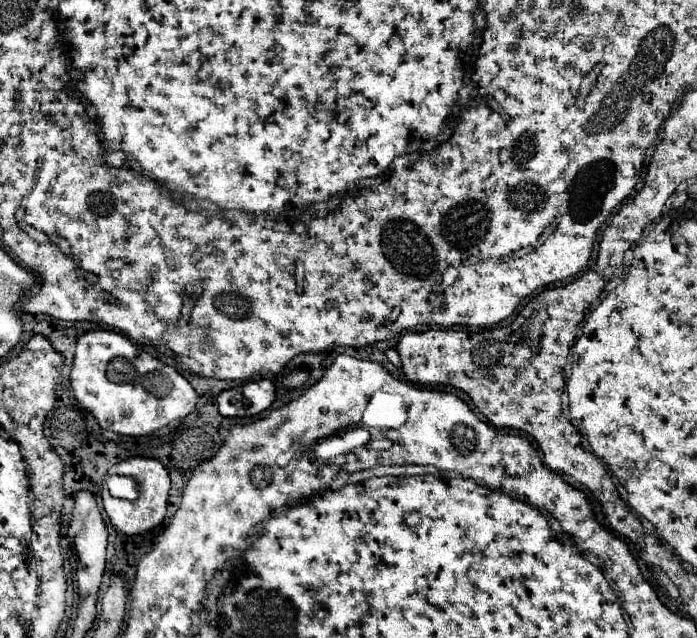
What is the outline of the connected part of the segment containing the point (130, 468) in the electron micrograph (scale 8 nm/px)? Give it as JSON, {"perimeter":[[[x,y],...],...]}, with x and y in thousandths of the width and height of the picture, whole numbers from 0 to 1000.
{"perimeter":[[[202,715],[182,718],[182,721],[174,721],[165,730],[159,730],[156,743],[185,743],[202,762],[199,784],[194,784],[194,787],[174,784],[174,793],[151,799],[154,809],[156,809],[156,815],[159,815],[159,821],[171,834],[176,834],[182,840],[205,837],[205,834],[220,831],[222,824],[228,824],[234,818],[234,812],[237,812],[237,793],[240,793],[240,771],[242,771],[242,759],[245,755],[242,755],[242,740],[240,740],[240,734],[234,730],[231,721],[225,721],[225,718],[202,718]]]}

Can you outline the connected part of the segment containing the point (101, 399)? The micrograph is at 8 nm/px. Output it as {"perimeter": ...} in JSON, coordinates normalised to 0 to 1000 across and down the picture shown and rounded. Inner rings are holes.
{"perimeter":[[[131,517],[113,527],[99,592],[110,630],[139,655],[142,668],[179,683],[211,683],[248,658],[265,655],[280,643],[283,633],[283,614],[263,586],[257,586],[248,574],[228,567],[165,517]]]}

